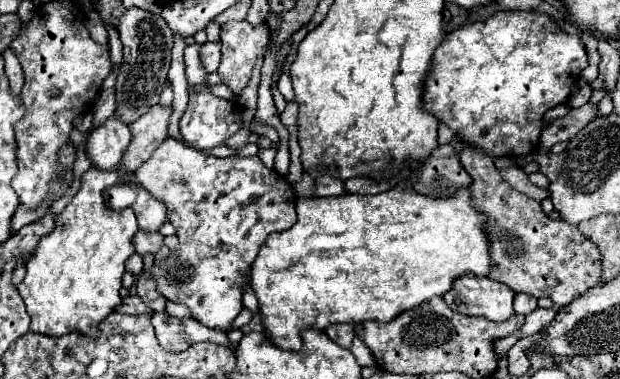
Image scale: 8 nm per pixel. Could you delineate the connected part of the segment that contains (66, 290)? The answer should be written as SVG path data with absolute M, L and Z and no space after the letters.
M90 166L82 178L80 178L80 190L72 198L72 202L64 208L62 214L56 216L56 228L42 236L42 242L38 244L38 250L34 252L34 258L26 264L26 276L22 284L18 286L18 292L26 304L26 312L32 318L30 330L38 334L48 334L48 336L62 336L68 332L82 332L86 336L98 336L98 322L106 318L120 302L118 290L122 288L122 276L124 276L124 262L136 252L132 238L140 230L138 222L134 222L134 212L132 208L124 210L112 210L106 206L102 192L106 188L112 188L114 184L120 182L136 182L138 178L134 172L128 172L124 176L118 174L118 168L112 172L98 170L96 166Z

